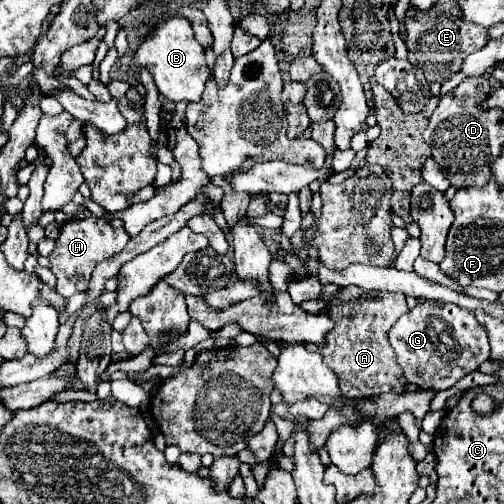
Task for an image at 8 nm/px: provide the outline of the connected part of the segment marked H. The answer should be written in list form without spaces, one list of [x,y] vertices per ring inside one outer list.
[[[85,218],[85,220],[69,220],[61,226],[61,232],[55,240],[55,250],[49,254],[49,270],[57,278],[57,294],[73,296],[77,292],[85,292],[91,280],[93,268],[109,256],[121,252],[129,242],[129,234],[125,228],[115,230],[105,218]]]

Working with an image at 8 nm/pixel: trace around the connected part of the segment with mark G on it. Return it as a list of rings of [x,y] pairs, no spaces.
[[[427,300],[413,310],[409,310],[391,330],[389,330],[389,342],[395,350],[397,364],[403,368],[403,376],[407,382],[413,382],[421,390],[447,390],[455,386],[457,380],[477,370],[485,360],[489,360],[489,340],[487,330],[477,322],[473,312],[467,312],[467,308],[459,308],[457,304],[443,304]]]

